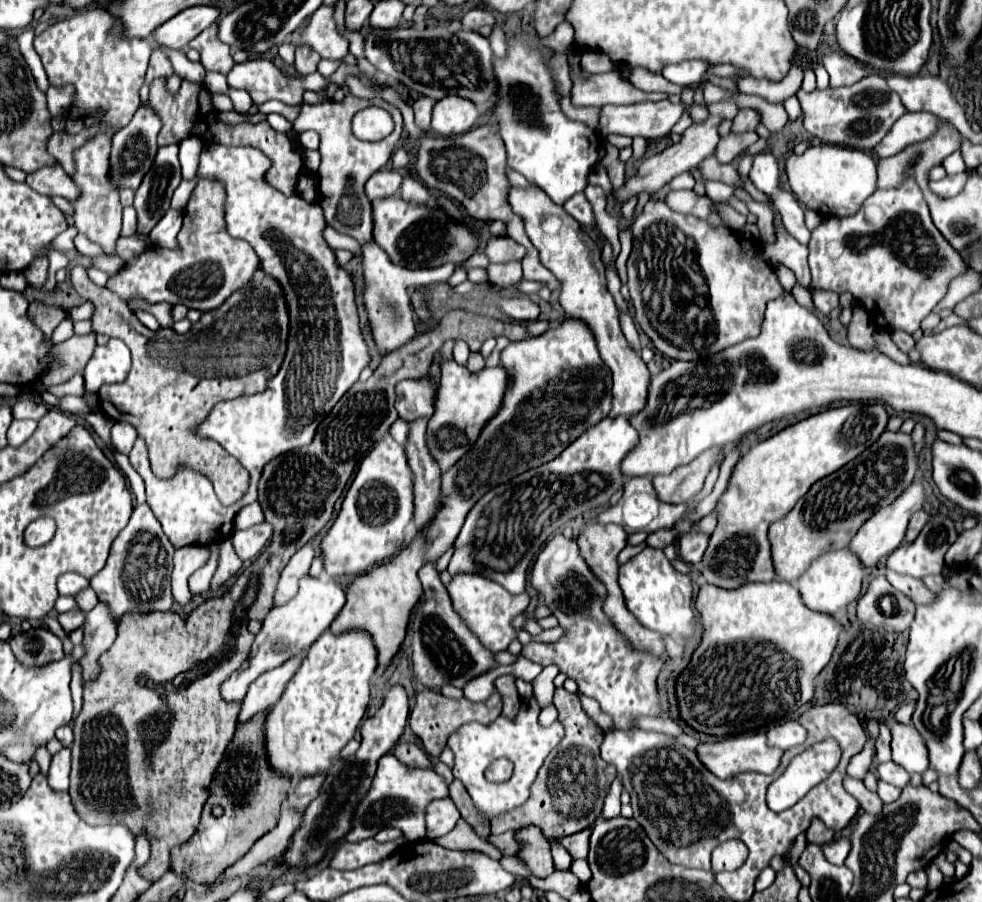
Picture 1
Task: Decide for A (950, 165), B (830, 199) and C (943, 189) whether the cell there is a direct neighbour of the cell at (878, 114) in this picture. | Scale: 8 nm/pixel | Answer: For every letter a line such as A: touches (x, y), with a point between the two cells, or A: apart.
A: apart
B: touches (843, 146)
C: apart

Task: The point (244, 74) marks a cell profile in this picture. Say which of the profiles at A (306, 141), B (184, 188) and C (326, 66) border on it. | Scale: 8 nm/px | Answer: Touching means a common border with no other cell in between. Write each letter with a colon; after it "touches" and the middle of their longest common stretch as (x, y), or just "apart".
A: apart
B: apart
C: touches (322, 76)

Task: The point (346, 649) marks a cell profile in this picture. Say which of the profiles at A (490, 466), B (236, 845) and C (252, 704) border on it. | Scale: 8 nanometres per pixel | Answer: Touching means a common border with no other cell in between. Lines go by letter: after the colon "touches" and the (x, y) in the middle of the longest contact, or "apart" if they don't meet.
A: touches (368, 635)
B: touches (265, 754)
C: touches (286, 684)

